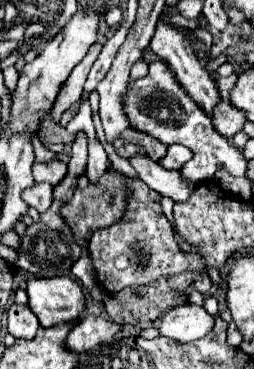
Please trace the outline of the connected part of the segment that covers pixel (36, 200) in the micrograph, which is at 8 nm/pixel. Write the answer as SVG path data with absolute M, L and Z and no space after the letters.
M36 182L32 188L28 188L24 192L22 198L26 200L26 204L34 206L38 212L46 212L46 208L50 208L50 204L52 204L52 192L54 192L52 184Z

